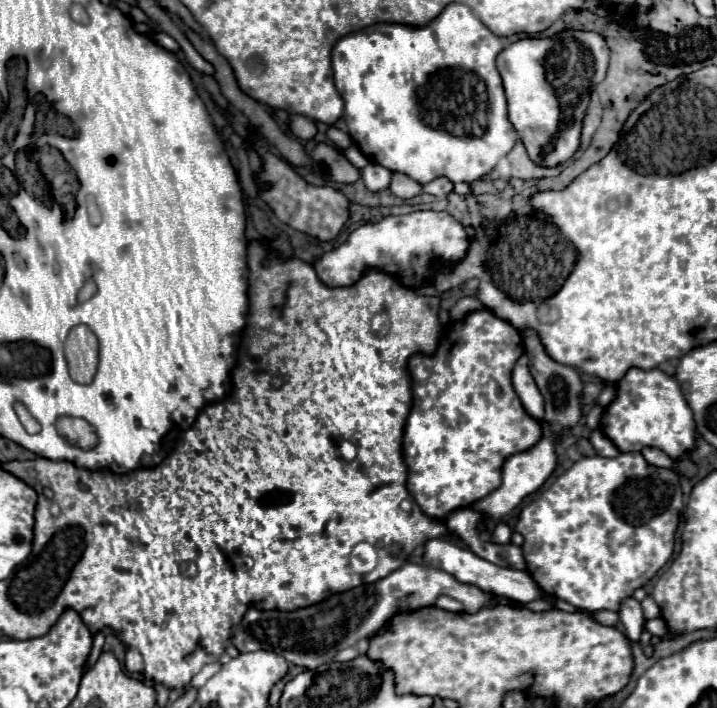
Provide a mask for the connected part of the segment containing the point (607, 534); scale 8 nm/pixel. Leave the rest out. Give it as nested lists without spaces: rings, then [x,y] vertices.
[[[620,453],[612,459],[594,455],[576,461],[552,487],[530,501],[520,511],[516,531],[524,537],[528,573],[544,593],[586,611],[618,611],[622,599],[644,587],[672,557],[674,519],[678,527],[682,507],[680,481],[672,469],[652,467],[640,453]]]

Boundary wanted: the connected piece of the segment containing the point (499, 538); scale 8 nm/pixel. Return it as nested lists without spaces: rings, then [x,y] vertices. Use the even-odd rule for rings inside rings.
[[[498,523],[498,525],[496,525],[496,529],[494,529],[494,535],[492,535],[492,541],[494,541],[494,543],[504,545],[504,543],[510,543],[510,537],[512,537],[510,527],[508,527],[508,525],[504,525],[504,523]]]

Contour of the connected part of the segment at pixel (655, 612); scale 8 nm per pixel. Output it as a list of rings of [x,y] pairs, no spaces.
[[[646,597],[646,599],[642,601],[642,609],[644,609],[645,621],[648,621],[648,619],[656,619],[656,617],[660,617],[660,609],[658,609],[658,605],[654,603],[654,599],[652,599],[652,597]]]

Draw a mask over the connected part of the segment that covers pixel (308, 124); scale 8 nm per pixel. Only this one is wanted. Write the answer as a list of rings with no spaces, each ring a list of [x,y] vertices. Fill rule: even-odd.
[[[292,115],[290,117],[290,131],[300,139],[312,139],[312,135],[316,135],[316,125],[312,119],[308,119],[304,115]]]

